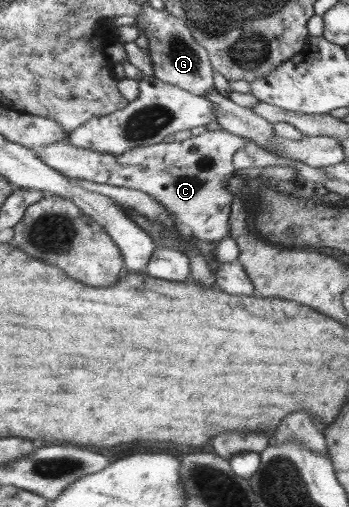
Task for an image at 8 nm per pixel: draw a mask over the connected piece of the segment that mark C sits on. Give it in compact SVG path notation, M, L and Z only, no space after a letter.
M207 129L182 142L144 145L131 148L123 155L112 155L76 146L64 139L42 147L39 158L67 177L144 191L163 204L175 218L176 225L184 228L193 239L220 241L227 235L234 200L227 189L227 180L235 171L232 157L247 143L248 139L224 129Z

